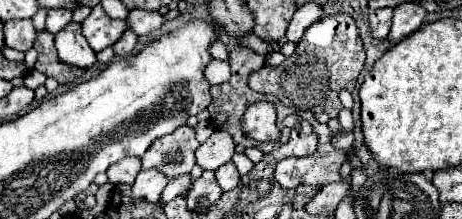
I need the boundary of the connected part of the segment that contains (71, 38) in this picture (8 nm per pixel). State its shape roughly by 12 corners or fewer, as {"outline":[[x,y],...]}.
{"outline":[[69,22],[55,34],[55,48],[65,64],[91,68],[95,52]]}

